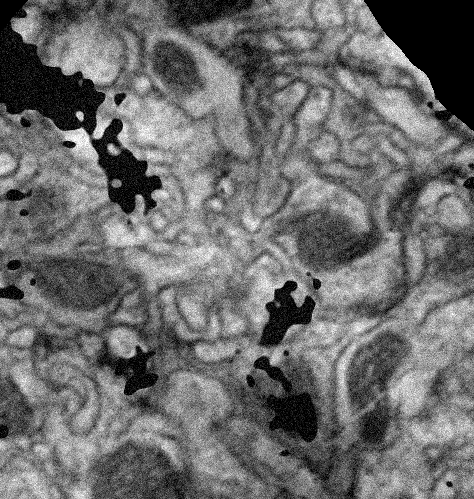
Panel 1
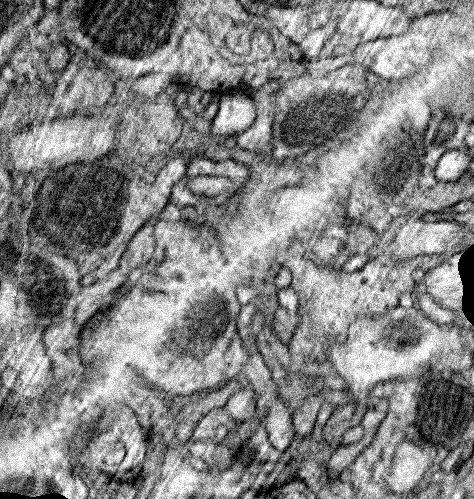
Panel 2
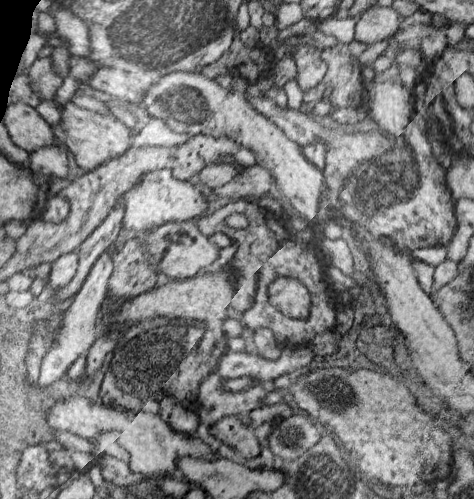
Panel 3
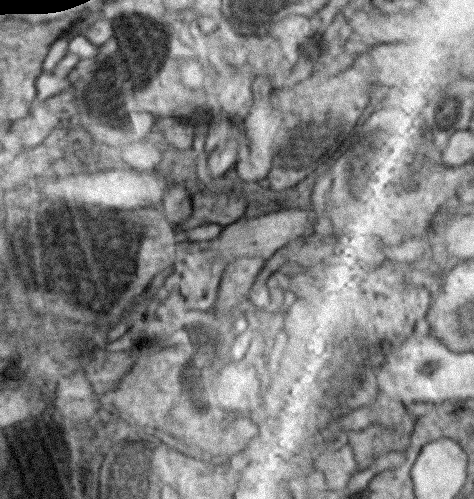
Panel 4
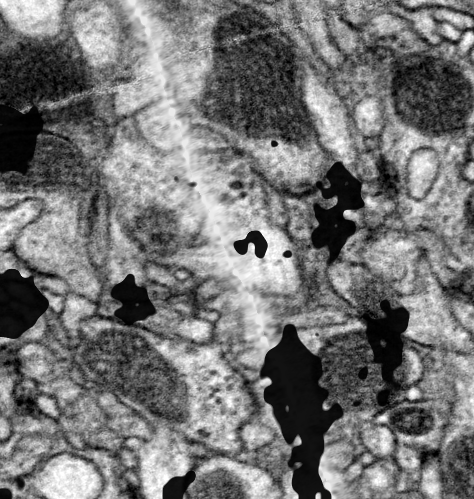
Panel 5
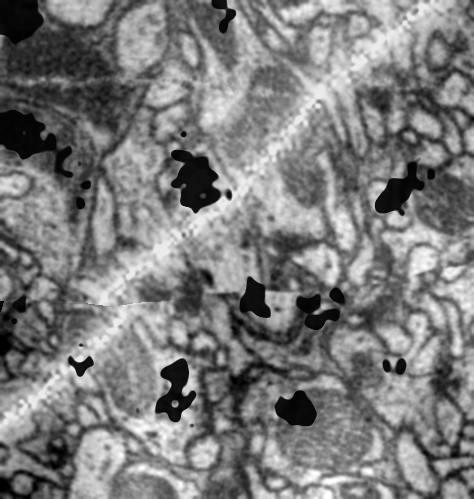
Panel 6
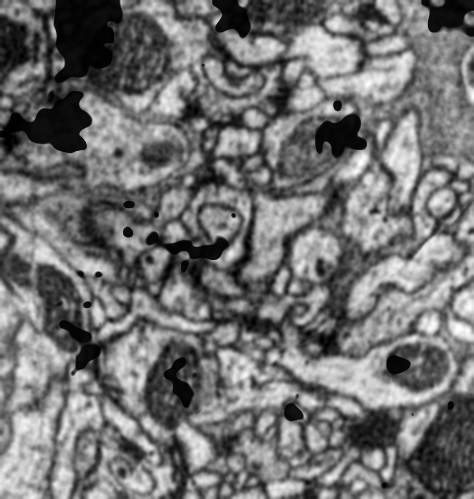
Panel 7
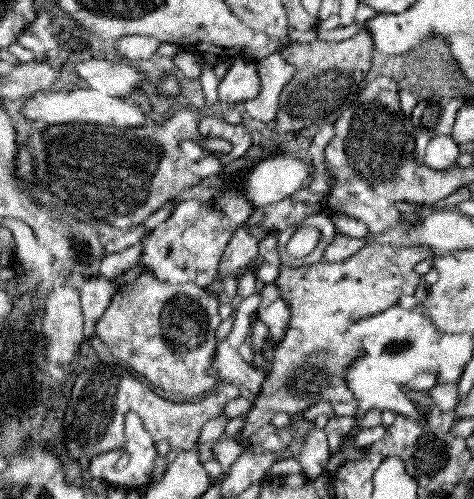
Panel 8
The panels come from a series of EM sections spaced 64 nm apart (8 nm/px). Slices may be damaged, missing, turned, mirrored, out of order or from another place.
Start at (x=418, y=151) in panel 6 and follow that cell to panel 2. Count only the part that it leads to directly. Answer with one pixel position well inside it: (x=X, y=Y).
(x=49, y=33)

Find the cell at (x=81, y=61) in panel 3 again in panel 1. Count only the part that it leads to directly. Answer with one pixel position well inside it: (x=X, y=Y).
(x=147, y=7)

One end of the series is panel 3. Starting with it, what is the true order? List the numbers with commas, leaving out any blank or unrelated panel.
3, 7, 1, 2, 8, 4, 5, 6

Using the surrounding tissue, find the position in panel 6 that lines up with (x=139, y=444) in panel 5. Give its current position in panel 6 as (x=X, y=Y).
(x=88, y=416)

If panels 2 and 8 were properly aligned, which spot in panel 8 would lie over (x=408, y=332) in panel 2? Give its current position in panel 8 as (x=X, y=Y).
(x=403, y=333)

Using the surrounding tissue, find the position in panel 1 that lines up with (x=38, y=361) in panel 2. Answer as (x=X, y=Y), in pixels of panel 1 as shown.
(x=435, y=321)

